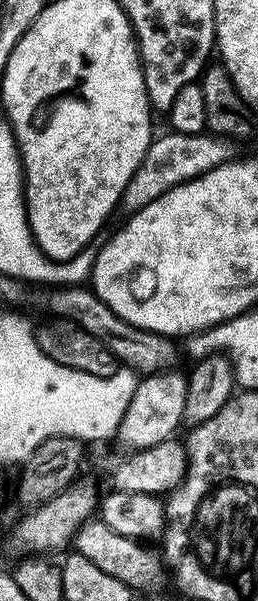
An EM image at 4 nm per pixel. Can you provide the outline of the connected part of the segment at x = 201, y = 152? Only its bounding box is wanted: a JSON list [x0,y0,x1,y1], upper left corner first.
[121,132,228,213]

